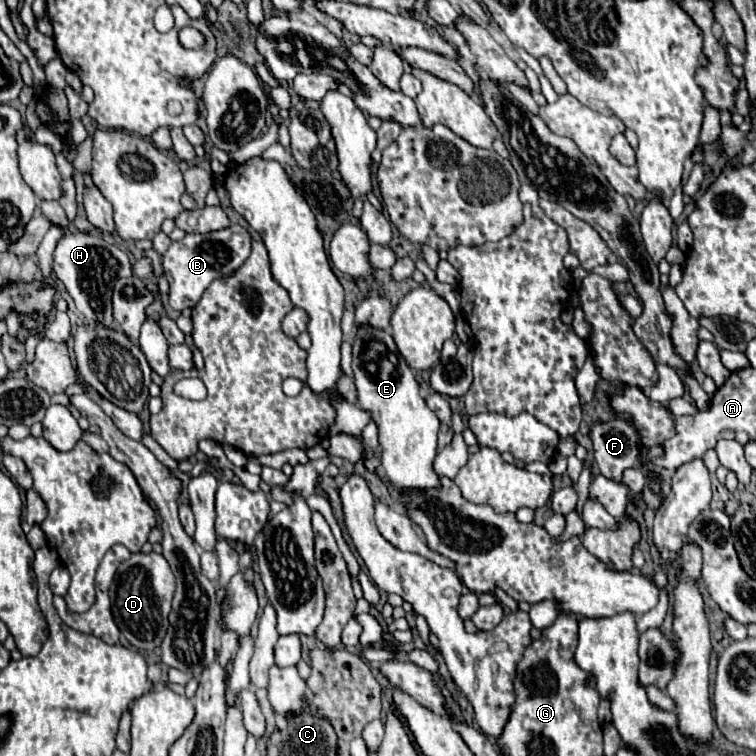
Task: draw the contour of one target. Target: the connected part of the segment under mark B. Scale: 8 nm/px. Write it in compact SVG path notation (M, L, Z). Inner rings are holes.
M238 224L208 234L186 234L182 240L172 242L162 256L164 274L170 284L170 306L178 312L182 312L184 308L192 308L216 278L230 276L244 264L244 260L250 256L250 242L252 238L248 230Z

